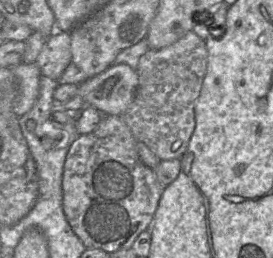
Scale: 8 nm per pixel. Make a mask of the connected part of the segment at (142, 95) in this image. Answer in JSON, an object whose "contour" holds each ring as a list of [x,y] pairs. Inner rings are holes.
{"contour":[[[189,31],[168,47],[159,50],[149,49],[139,59],[136,69],[139,83],[132,102],[121,116],[135,139],[144,143],[160,160],[181,159],[189,146],[196,125],[195,105],[207,71],[207,62],[205,40],[194,31]]]}

